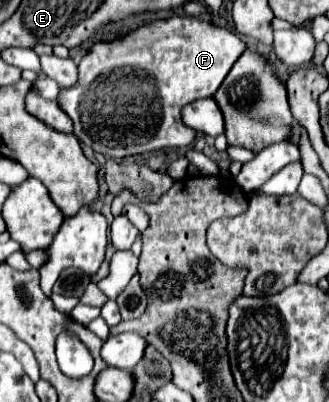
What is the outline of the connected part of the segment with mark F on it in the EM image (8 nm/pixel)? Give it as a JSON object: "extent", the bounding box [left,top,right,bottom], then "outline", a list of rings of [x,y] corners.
{"extent":[57,17,247,159],"outline":[[[169,17],[143,25],[113,43],[95,43],[79,63],[79,79],[73,87],[61,89],[57,105],[65,111],[75,131],[73,135],[89,145],[93,151],[103,153],[107,159],[123,159],[145,151],[165,147],[187,147],[195,141],[195,131],[183,125],[181,109],[197,99],[213,97],[233,63],[241,57],[247,45],[229,29],[213,25],[199,17]]]}

